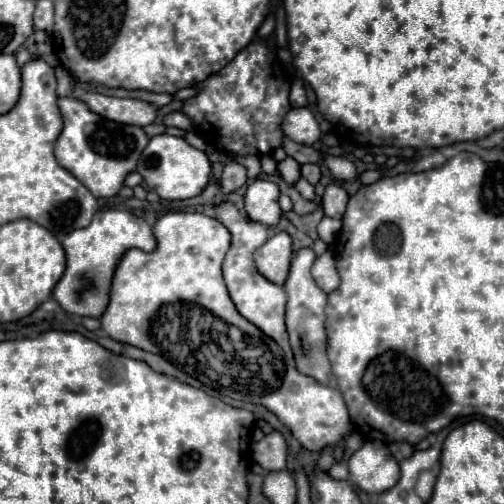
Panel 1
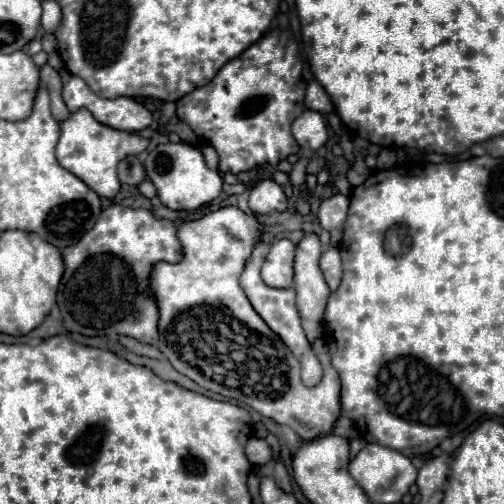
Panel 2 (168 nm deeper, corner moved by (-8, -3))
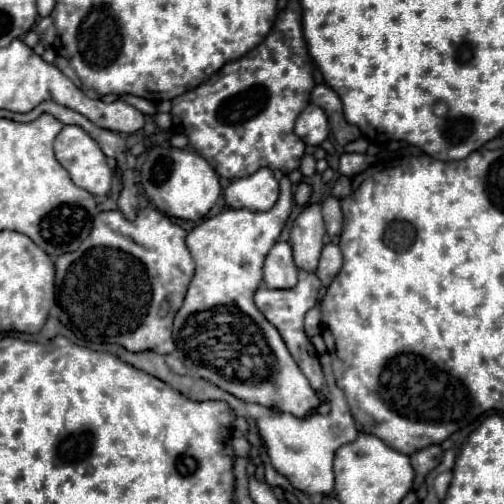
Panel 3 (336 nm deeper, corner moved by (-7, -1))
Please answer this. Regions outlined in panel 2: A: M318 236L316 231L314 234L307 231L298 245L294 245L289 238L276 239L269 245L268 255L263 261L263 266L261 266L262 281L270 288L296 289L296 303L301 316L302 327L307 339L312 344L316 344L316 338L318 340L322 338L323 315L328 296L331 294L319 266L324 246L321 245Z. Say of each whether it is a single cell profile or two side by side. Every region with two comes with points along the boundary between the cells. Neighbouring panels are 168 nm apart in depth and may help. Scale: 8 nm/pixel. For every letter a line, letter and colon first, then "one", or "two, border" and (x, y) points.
A: two, border (296, 245), (292, 263), (293, 287)

